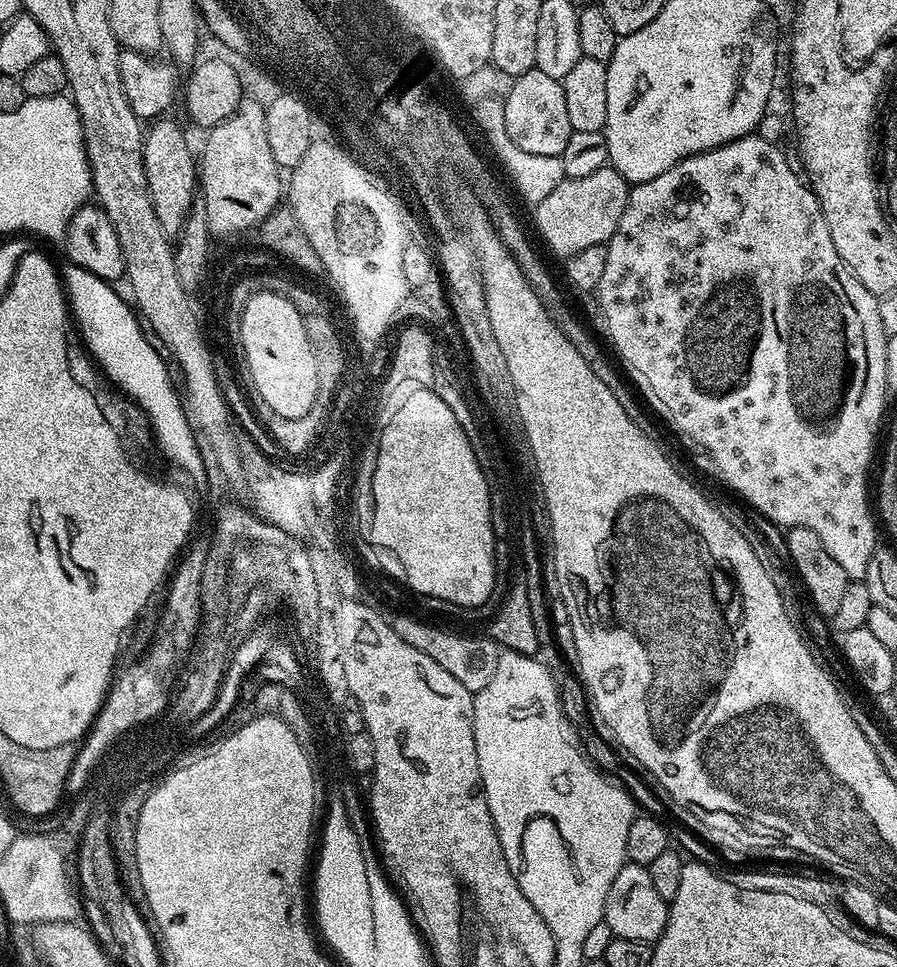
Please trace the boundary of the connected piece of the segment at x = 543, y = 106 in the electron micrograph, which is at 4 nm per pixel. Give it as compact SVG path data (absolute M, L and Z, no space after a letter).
M534 67L526 74L515 77L509 84L512 85L508 88L508 97L503 97L502 103L506 130L514 146L535 156L561 156L573 131L566 114L563 83L550 78L550 74L542 74L542 70Z

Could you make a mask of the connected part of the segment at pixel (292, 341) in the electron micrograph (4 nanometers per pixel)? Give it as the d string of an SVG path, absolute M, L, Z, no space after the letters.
M258 292L241 314L238 335L254 386L258 386L258 394L270 406L272 415L281 421L301 420L314 406L312 388L318 388L314 371L317 362L312 359L312 351L308 352L308 344L304 344L304 331L298 310L276 292Z

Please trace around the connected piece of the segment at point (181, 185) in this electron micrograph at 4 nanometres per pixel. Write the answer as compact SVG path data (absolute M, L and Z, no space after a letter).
M157 119L147 129L144 138L144 169L150 198L154 202L154 214L158 214L158 222L162 222L164 233L176 238L187 221L192 200L198 196L198 160L195 155L192 157L192 148L183 130L168 119Z

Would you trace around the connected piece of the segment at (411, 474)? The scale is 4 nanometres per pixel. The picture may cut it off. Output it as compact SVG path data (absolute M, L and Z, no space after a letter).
M420 386L412 392L408 397L401 399L395 405L396 413L388 420L388 425L384 429L379 429L378 438L375 441L375 448L380 451L380 468L376 468L376 540L380 540L380 544L388 544L388 548L396 548L396 552L400 552L400 560L404 560L404 564L408 567L408 576L412 576L413 593L420 596L433 596L436 599L442 599L452 604L464 608L476 610L480 604L486 602L491 596L491 591L495 586L495 566L498 549L496 549L496 538L498 532L492 528L492 504L491 492L487 486L487 478L483 474L483 470L479 466L478 458L475 457L474 450L468 441L468 435L462 430L462 426L458 422L458 418L454 418L454 414L450 414L450 406L446 406L446 402L442 402L442 398L438 398L435 390L428 386Z

